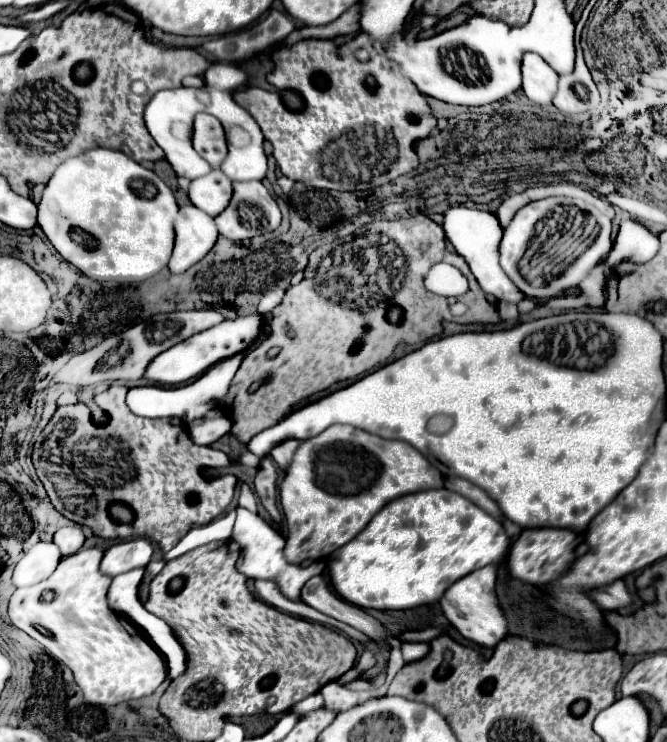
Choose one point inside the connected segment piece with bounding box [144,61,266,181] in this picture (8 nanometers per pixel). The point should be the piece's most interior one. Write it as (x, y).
(169, 114)

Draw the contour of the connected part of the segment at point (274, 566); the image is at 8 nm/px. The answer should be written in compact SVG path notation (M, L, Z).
M238 507L238 517L234 525L232 539L240 545L240 557L236 563L236 569L244 574L248 579L276 579L282 593L288 599L298 601L300 599L300 587L315 575L323 573L327 564L326 561L313 562L310 567L300 567L300 565L290 565L284 557L285 539L276 529L270 527L260 515L250 513L248 509Z

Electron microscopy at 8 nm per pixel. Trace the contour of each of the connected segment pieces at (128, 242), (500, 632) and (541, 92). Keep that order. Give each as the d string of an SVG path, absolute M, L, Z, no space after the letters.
M90 149L64 161L38 205L38 225L56 251L96 281L138 283L168 265L178 205L170 187L150 169L112 149Z
M486 565L458 579L452 587L448 587L448 591L440 599L442 611L448 617L448 621L466 639L470 639L480 647L496 647L496 643L502 641L506 635L506 617L498 607L494 585L496 585L496 565Z
M536 53L522 57L522 91L536 105L550 105L556 95L558 73Z

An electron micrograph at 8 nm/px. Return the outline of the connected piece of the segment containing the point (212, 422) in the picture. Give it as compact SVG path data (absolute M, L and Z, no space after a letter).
M222 417L222 419L204 419L200 425L190 429L190 437L198 445L212 445L222 435L226 435L230 431L230 427L232 427L232 423L230 423L228 417Z

